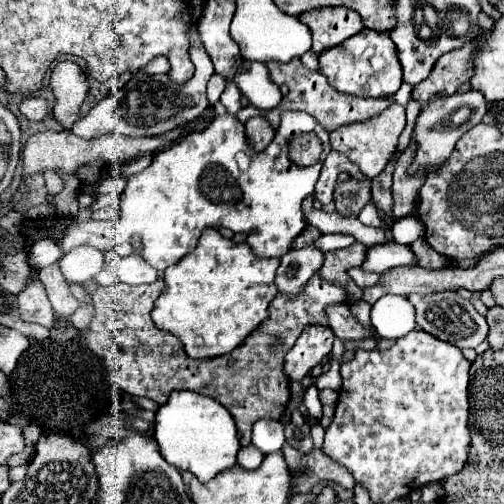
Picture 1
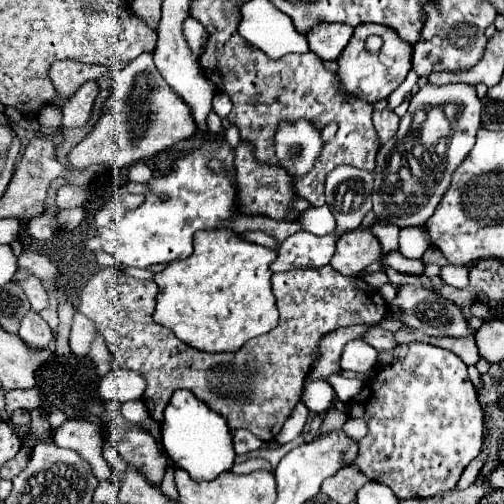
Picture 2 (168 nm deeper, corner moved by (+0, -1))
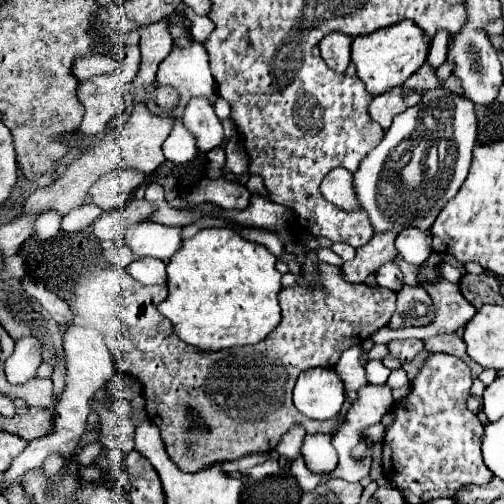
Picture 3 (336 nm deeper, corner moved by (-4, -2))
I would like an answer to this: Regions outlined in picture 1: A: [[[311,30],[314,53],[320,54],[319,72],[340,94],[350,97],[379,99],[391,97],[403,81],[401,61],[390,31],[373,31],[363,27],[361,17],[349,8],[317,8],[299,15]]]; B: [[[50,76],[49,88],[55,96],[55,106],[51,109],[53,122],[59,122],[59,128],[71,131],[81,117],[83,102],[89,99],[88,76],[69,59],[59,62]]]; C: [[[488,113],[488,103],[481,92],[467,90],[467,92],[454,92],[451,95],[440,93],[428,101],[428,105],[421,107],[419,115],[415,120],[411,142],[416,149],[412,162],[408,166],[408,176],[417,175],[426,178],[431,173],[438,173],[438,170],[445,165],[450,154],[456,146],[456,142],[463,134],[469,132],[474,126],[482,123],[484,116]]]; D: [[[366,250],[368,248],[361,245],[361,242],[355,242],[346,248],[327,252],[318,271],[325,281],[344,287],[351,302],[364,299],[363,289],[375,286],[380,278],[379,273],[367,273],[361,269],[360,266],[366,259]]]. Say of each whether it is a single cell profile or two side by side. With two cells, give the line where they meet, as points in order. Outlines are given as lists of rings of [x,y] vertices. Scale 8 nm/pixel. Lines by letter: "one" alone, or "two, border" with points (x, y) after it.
A: two, border (364, 29), (361, 29), (333, 47), (325, 49), (320, 54)
B: one
C: one
D: two, border (359, 267), (351, 267), (346, 272), (362, 289)

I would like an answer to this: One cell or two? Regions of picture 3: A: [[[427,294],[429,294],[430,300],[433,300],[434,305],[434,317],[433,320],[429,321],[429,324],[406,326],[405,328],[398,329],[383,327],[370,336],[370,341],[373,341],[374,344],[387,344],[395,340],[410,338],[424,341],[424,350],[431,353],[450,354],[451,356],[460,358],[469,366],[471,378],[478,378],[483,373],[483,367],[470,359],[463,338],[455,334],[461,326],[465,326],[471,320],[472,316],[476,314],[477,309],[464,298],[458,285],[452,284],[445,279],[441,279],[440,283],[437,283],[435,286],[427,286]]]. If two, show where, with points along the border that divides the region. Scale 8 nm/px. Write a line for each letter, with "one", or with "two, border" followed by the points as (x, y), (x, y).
A: two, border (454, 333), (440, 333), (423, 340)

